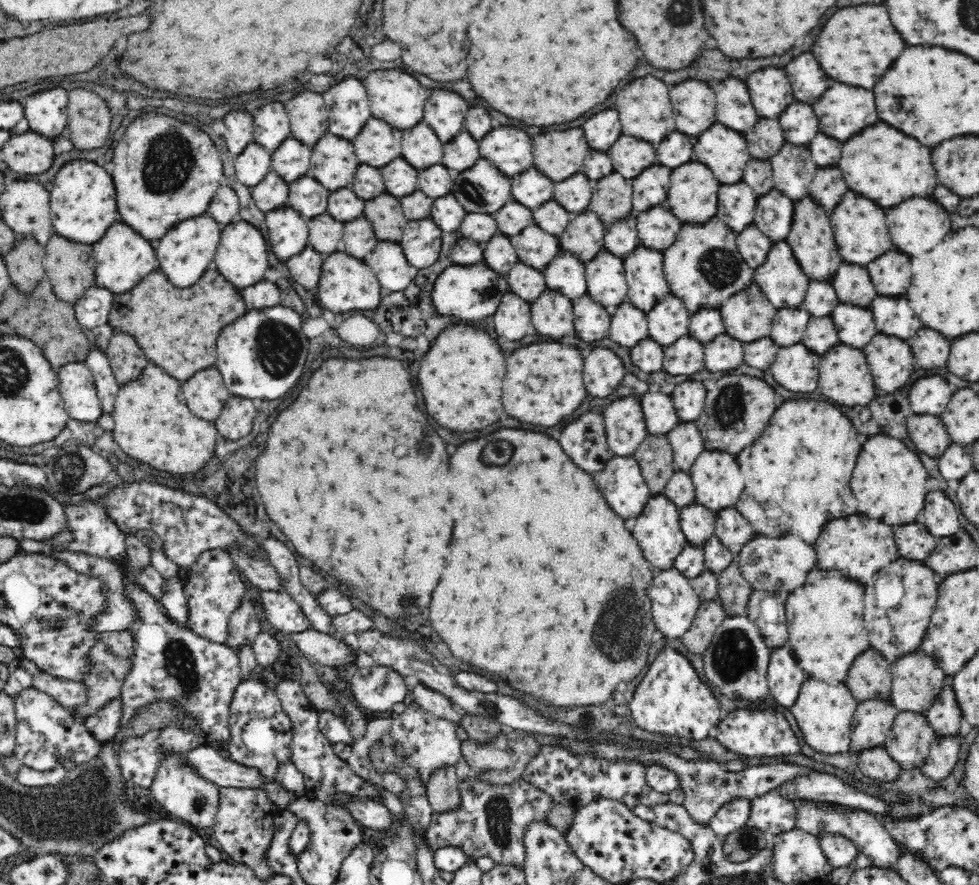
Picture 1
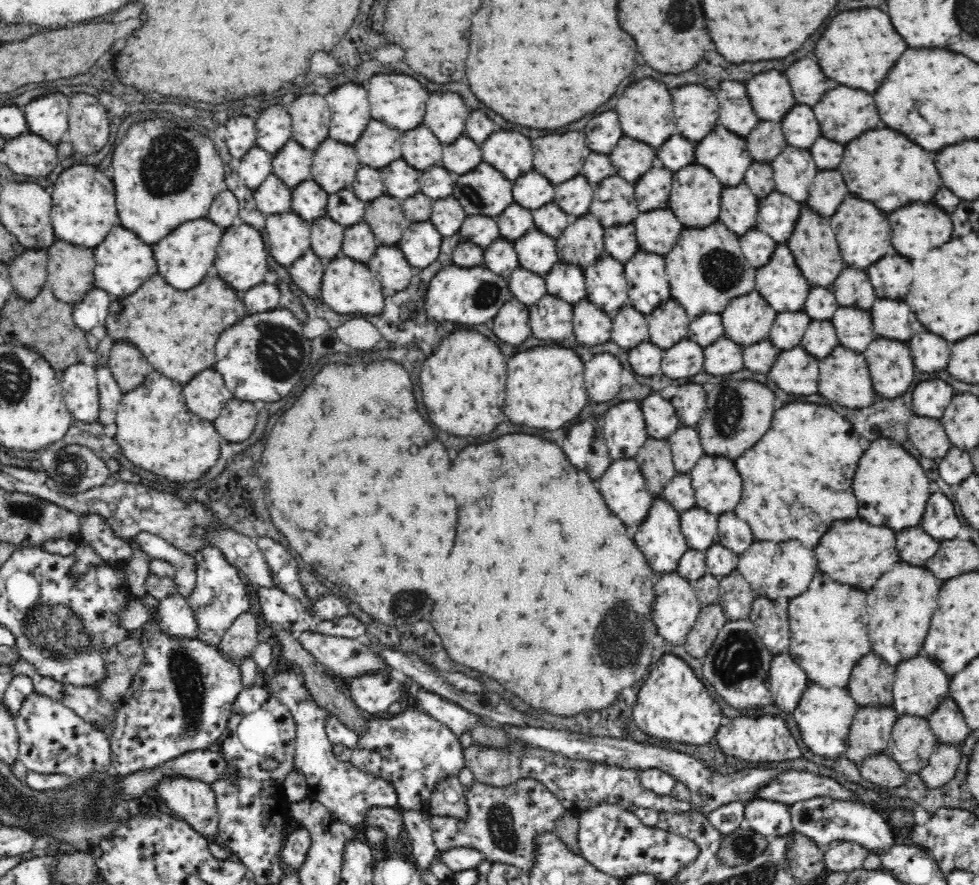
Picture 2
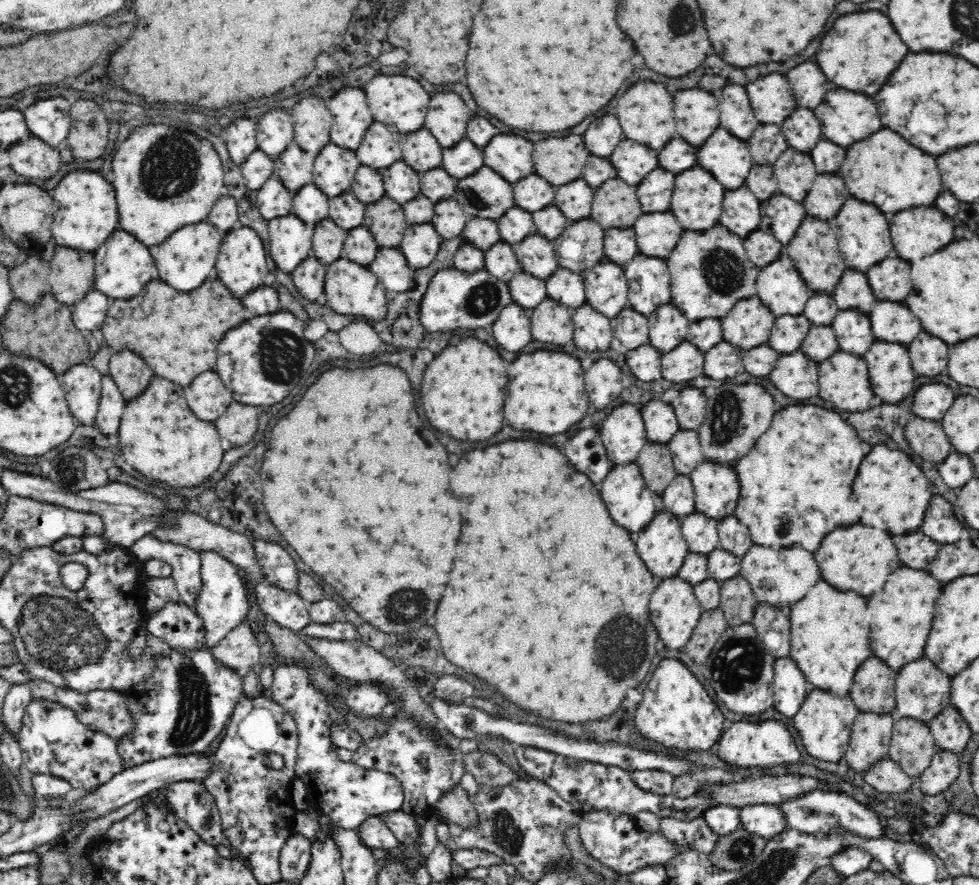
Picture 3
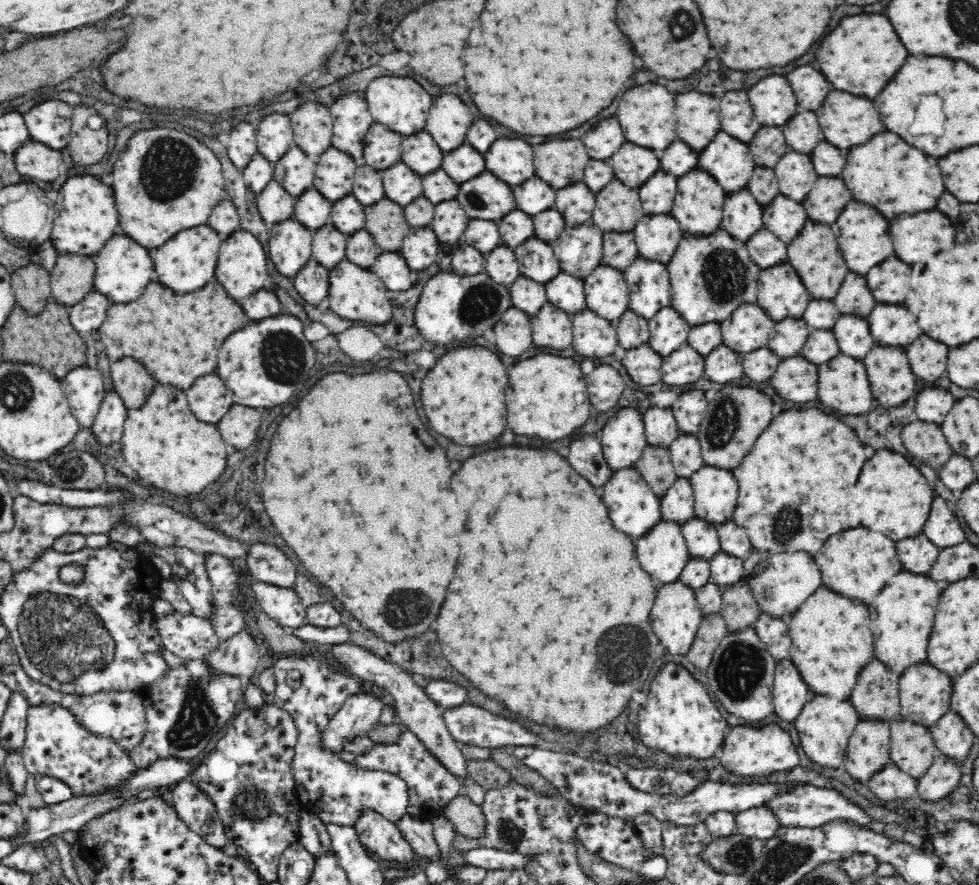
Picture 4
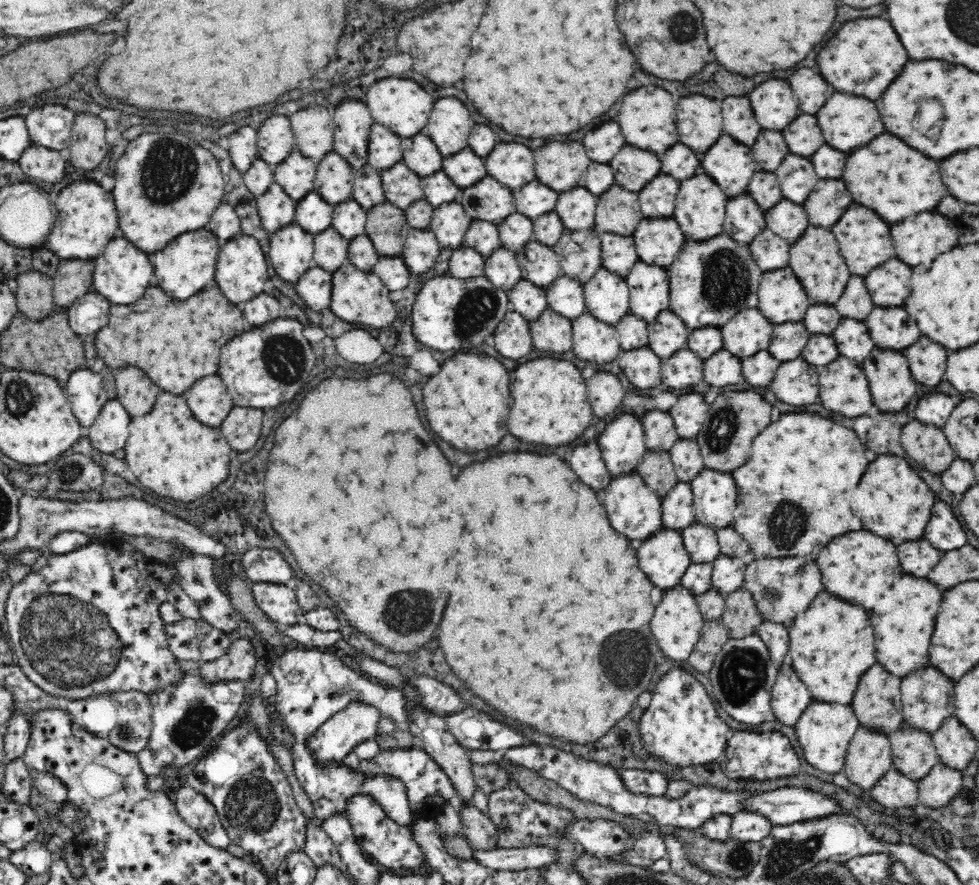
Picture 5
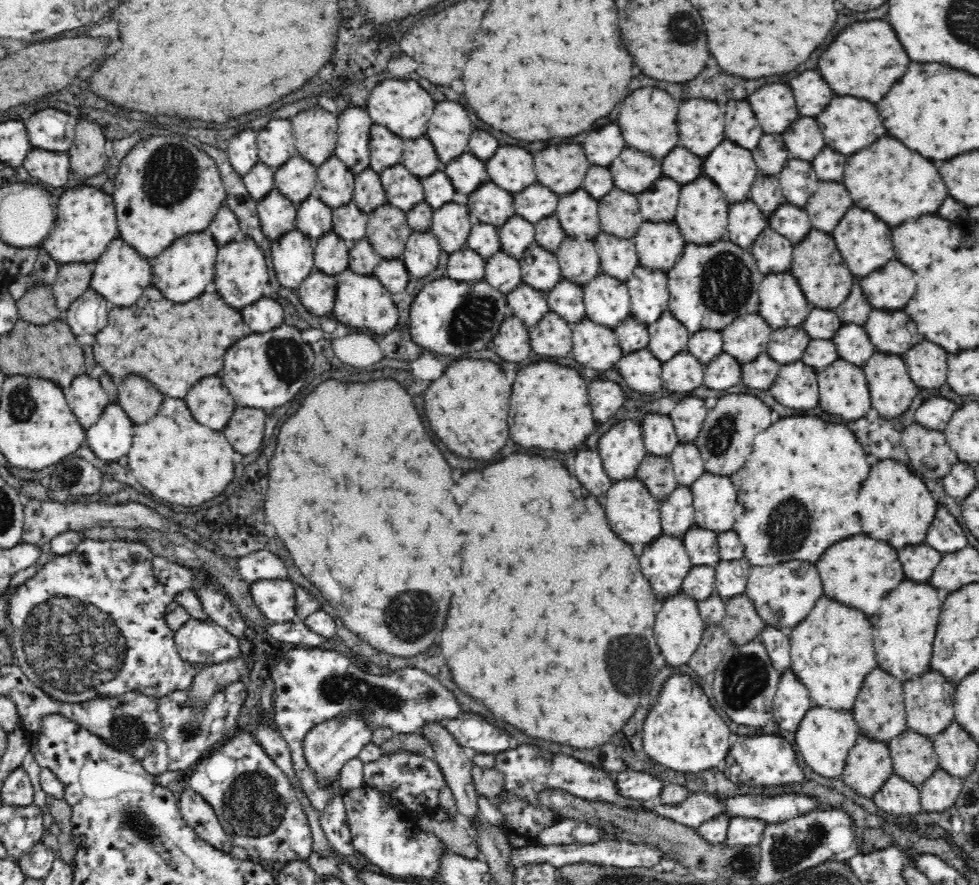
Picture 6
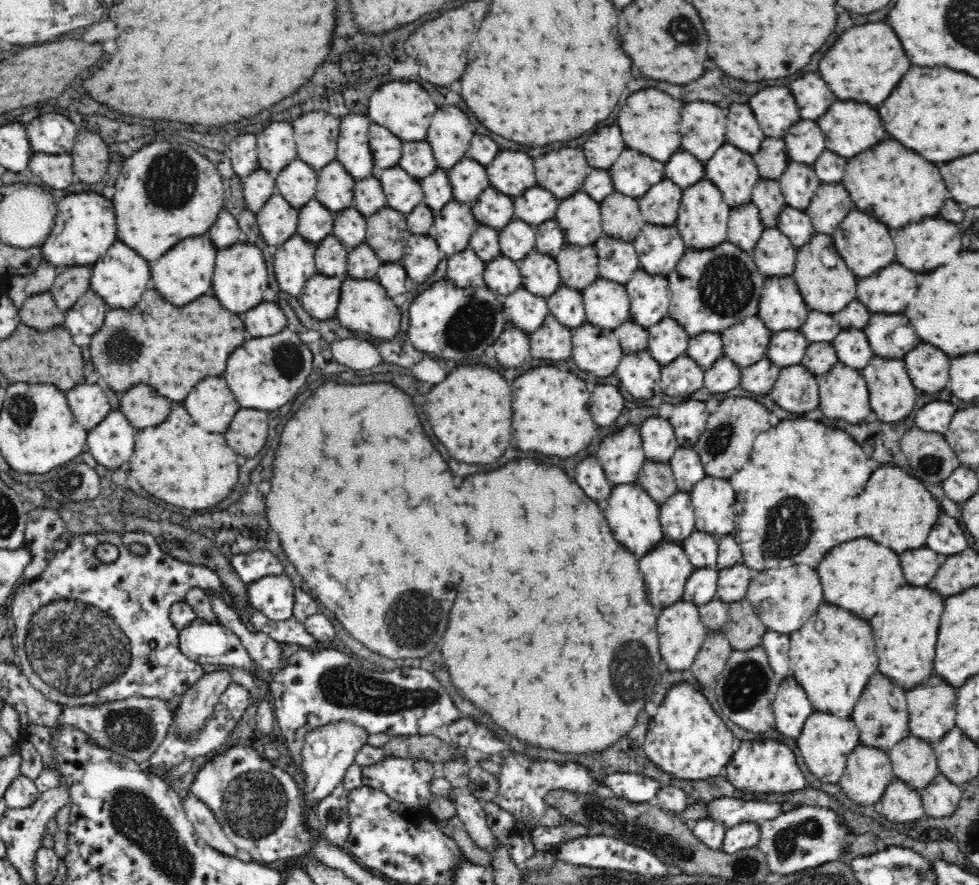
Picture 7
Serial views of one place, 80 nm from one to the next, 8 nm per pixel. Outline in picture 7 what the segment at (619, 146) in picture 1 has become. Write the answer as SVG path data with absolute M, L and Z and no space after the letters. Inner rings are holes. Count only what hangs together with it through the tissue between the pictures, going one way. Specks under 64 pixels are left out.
M626 150L610 168L610 176L618 192L639 199L648 192L648 188L664 180L664 164L640 152Z

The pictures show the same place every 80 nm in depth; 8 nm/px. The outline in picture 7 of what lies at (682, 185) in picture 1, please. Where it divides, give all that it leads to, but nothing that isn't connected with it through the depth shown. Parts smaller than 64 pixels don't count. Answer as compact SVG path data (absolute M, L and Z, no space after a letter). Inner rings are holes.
M702 180L702 182L694 184L692 188L684 190L676 227L686 248L712 251L727 241L731 206L724 202L723 196L720 196L720 194L718 188L710 182L706 182L706 180Z

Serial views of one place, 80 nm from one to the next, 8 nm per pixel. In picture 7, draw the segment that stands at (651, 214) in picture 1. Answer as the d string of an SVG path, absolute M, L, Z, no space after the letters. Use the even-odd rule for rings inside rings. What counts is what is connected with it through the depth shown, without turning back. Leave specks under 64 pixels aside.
M644 222L633 242L640 268L648 274L667 276L684 256L686 247L676 228Z

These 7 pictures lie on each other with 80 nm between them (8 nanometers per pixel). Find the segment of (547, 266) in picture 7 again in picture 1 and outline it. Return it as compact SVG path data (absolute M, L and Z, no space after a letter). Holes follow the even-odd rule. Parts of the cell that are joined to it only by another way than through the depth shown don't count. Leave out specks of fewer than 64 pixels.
M536 224L524 228L518 236L510 237L510 240L516 249L519 261L537 271L543 271L559 254L559 237L544 232Z

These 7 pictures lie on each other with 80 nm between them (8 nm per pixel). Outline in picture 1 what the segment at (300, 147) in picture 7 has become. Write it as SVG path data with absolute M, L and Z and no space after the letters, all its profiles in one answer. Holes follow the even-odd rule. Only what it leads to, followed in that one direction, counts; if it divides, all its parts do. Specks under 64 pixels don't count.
M302 92L284 106L290 117L291 134L304 146L313 148L328 133L329 106L322 94Z

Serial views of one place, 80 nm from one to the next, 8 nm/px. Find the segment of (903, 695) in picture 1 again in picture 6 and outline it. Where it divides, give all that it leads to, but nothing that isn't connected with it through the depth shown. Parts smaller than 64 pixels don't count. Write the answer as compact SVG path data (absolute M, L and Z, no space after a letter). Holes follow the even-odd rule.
M930 672L924 676L924 680L910 680L904 682L903 695L906 709L907 728L920 734L932 738L944 732L952 722L955 721L954 710L954 684L948 684L944 676L938 672Z

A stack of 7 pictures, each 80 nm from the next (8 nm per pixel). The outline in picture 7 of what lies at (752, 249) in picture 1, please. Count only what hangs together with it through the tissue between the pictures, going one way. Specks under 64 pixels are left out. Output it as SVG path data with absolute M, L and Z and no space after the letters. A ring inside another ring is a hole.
M765 229L759 243L750 252L758 270L766 278L792 277L797 248L780 229Z

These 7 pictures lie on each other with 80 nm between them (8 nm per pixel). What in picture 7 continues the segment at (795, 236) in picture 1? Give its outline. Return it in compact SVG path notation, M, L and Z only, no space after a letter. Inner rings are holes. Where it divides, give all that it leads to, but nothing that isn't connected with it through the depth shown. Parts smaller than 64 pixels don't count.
M818 234L812 244L797 249L796 266L792 273L793 280L802 292L804 302L810 310L818 310L824 314L836 314L846 308L852 300L856 300L856 282L858 278L848 270L840 254L834 250L832 238L826 234Z

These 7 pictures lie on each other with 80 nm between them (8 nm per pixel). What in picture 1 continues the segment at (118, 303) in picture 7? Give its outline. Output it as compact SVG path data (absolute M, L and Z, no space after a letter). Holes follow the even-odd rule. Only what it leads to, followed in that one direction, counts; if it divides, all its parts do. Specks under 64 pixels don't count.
M114 224L108 228L104 240L100 244L91 245L95 256L96 286L108 290L113 295L130 292L144 276L156 270L156 256L148 240L140 238L140 234L132 232L126 224Z

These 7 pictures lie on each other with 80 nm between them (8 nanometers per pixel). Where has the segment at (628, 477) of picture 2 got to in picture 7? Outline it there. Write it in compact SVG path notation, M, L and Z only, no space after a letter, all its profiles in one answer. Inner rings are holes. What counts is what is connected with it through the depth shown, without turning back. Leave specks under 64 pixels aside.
M637 482L613 487L606 502L608 506L604 514L608 518L614 538L632 554L636 554L638 560L665 540L659 521L659 504Z

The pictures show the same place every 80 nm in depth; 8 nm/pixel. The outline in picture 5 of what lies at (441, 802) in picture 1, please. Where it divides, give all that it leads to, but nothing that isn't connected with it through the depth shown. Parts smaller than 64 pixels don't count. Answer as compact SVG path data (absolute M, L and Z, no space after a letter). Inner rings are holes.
M464 805L460 817L463 820L462 833L469 839L475 851L492 852L502 848L501 832L496 829L489 816L474 806Z

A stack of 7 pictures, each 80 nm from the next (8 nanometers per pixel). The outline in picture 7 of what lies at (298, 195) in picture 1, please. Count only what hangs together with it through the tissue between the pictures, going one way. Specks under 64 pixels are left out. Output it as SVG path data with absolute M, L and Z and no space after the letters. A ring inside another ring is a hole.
M314 198L299 209L297 233L308 243L319 245L333 234L334 215Z

